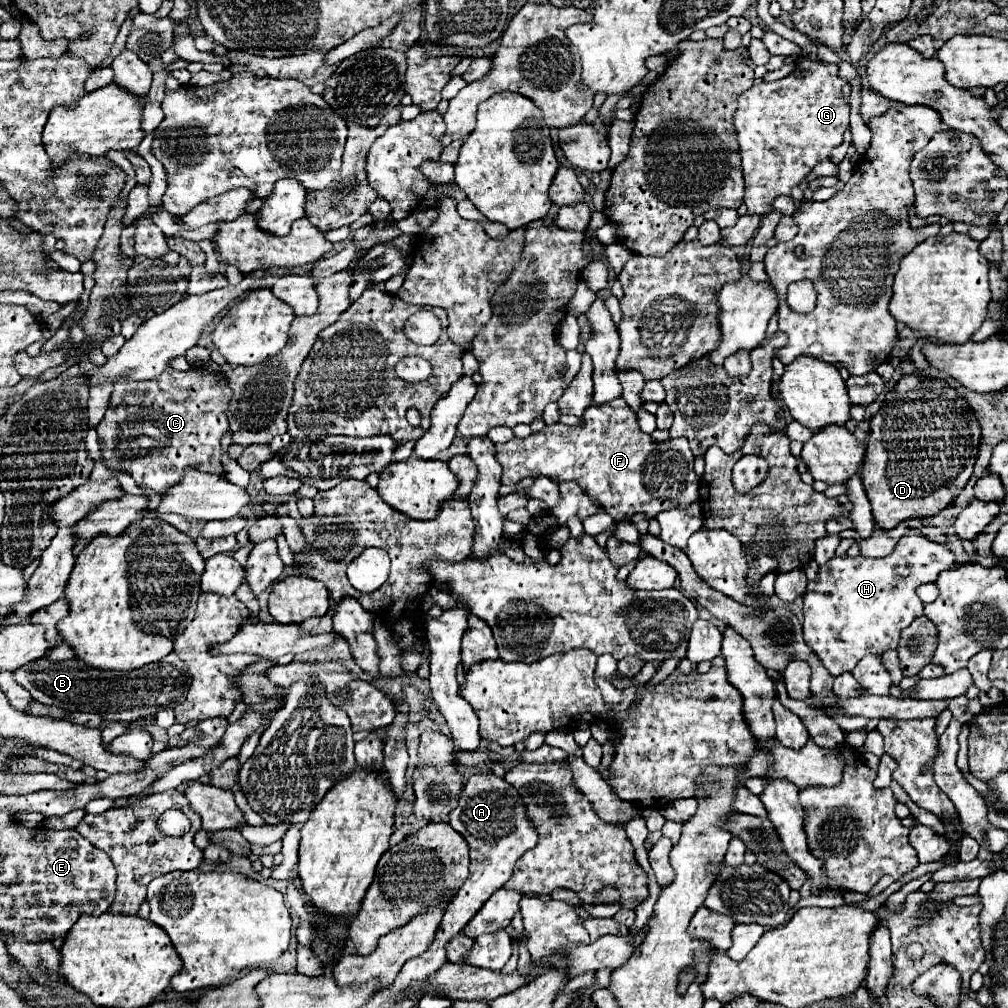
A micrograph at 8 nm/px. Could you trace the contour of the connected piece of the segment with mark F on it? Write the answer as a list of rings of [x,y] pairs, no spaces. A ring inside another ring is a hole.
[[[621,397],[609,401],[609,405],[591,405],[585,411],[585,425],[567,427],[555,423],[525,439],[513,437],[507,443],[499,443],[495,445],[495,457],[503,467],[503,485],[515,485],[519,479],[539,475],[553,477],[557,483],[577,481],[615,521],[635,513],[645,513],[653,519],[665,509],[685,507],[699,499],[699,479],[693,471],[689,441],[653,441],[651,435],[639,429],[633,409]]]

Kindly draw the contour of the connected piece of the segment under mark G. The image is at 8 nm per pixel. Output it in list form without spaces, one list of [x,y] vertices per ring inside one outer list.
[[[807,57],[797,59],[797,67],[791,75],[771,83],[753,85],[737,101],[735,129],[743,157],[743,177],[745,177],[745,197],[747,213],[765,215],[773,209],[773,199],[779,195],[789,195],[805,175],[823,159],[829,159],[833,147],[841,145],[843,133],[849,129],[849,105],[843,97],[843,85],[847,81],[837,75],[837,65],[811,61]]]

